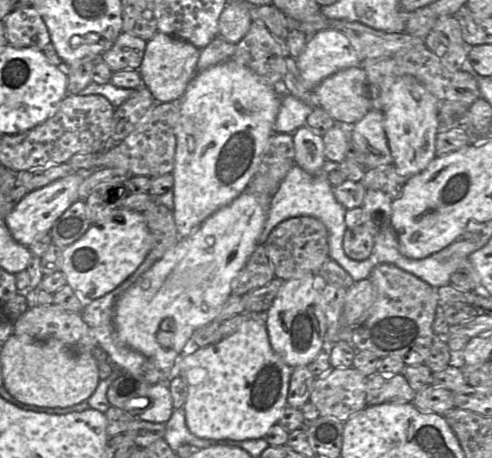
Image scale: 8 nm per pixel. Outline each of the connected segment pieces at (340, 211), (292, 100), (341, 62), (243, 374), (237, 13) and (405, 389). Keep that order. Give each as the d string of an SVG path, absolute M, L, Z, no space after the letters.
M326 159L322 168L314 174L304 171L297 165L293 166L281 181L272 197L258 244L264 245L272 229L289 218L297 216L317 218L325 225L328 231L329 257L335 260L357 282L369 277L376 265L371 255L365 260L357 261L349 258L343 250L343 236L347 229L345 223L347 209L337 201L333 193L333 186L328 181L328 174L331 171L339 170L339 165L340 163Z
M283 93L281 106L277 115L274 133L291 133L306 124L314 107L302 102L289 93Z
M334 29L310 36L296 60L302 82L309 90L338 71L360 65L359 56L349 39Z
M251 313L251 318L233 334L217 343L188 350L179 359L179 375L187 387L183 408L189 431L210 440L264 438L287 406L293 370L271 347L266 314Z
M230 1L219 19L219 36L232 44L238 44L248 33L252 19L249 10L236 1Z
M376 373L366 384L367 406L393 403L411 403L416 395L403 373L390 375Z

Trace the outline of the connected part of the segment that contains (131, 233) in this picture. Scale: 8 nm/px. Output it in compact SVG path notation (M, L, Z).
M124 208L92 224L73 244L64 248L61 271L67 284L87 303L113 291L142 264L151 251L151 234L143 213Z

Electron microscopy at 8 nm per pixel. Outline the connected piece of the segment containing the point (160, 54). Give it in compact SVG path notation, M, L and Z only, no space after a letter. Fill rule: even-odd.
M157 32L147 41L139 71L142 85L150 90L156 103L172 102L184 95L189 82L198 72L197 64L200 53L201 50L193 44L161 32Z

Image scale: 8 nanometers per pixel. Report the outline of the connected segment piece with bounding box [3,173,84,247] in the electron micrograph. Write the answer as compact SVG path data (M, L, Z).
M71 174L55 182L29 192L16 207L4 217L3 223L13 238L20 244L29 247L36 239L48 234L61 215L79 200L78 189L83 182L83 175Z

